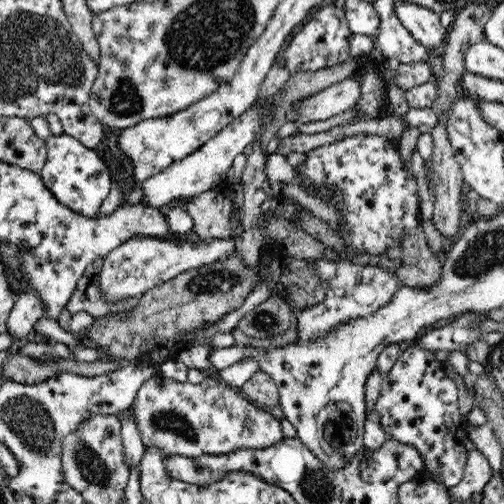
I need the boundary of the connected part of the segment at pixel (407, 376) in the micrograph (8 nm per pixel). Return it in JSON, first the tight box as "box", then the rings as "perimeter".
{"box":[375,343,469,488],"perimeter":[[[415,343],[405,344],[400,358],[387,373],[383,374],[382,390],[375,402],[375,411],[378,413],[382,430],[389,438],[407,444],[418,451],[424,469],[421,476],[425,482],[428,479],[433,480],[448,488],[462,481],[467,466],[468,451],[464,442],[469,440],[466,432],[468,422],[460,413],[458,386],[454,380],[446,376],[444,362],[438,360],[434,353],[422,350]]]}

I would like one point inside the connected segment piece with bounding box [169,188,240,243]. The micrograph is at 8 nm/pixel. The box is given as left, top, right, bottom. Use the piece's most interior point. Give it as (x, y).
(210, 211)

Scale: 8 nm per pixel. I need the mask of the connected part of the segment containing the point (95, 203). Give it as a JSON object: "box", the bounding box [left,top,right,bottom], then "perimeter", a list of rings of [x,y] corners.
{"box":[38,134,113,218],"perimeter":[[[66,134],[51,135],[45,142],[47,159],[38,172],[42,182],[51,190],[58,202],[86,218],[98,218],[102,202],[112,192],[113,179],[110,169],[98,157],[94,149],[86,148],[81,142]]]}

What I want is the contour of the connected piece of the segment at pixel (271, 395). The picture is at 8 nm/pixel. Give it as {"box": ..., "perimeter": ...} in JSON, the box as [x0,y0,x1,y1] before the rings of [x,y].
{"box":[237,370,279,409],"perimeter":[[[262,370],[256,372],[250,380],[237,389],[261,408],[270,409],[279,406],[278,385],[267,372]]]}

